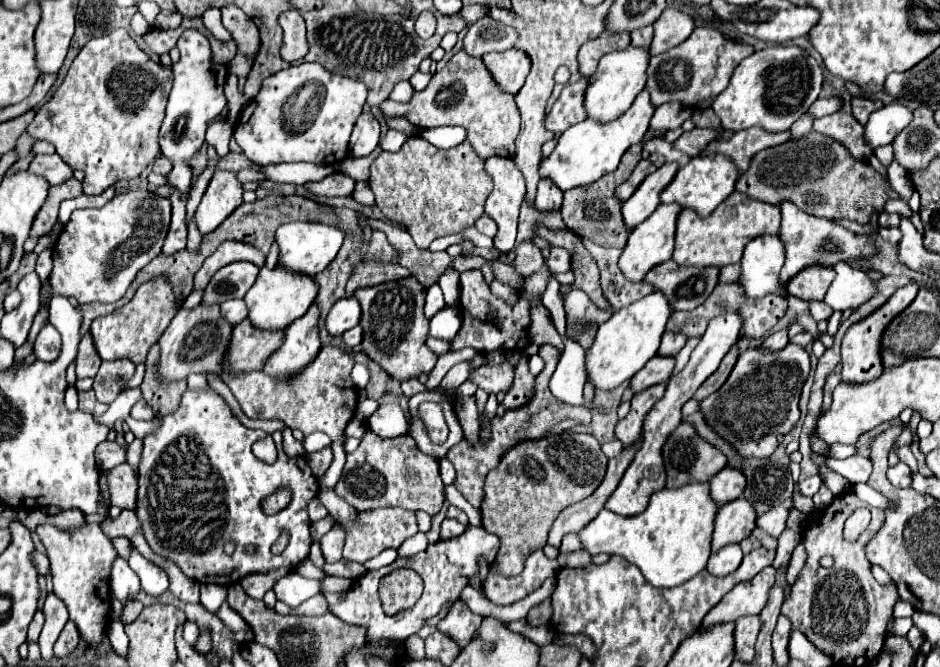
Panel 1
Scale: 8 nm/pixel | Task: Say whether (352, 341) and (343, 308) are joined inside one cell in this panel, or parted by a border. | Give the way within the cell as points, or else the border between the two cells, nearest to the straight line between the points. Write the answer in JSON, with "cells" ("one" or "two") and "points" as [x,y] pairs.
{"cells":"two","points":[[340,336],[344,334],[344,331],[347,331],[348,329],[351,329],[352,327],[359,325]]}

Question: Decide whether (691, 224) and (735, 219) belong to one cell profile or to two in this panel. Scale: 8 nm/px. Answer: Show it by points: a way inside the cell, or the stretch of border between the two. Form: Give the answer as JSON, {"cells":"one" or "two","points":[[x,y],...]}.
{"cells":"one","points":[[715,230]]}

